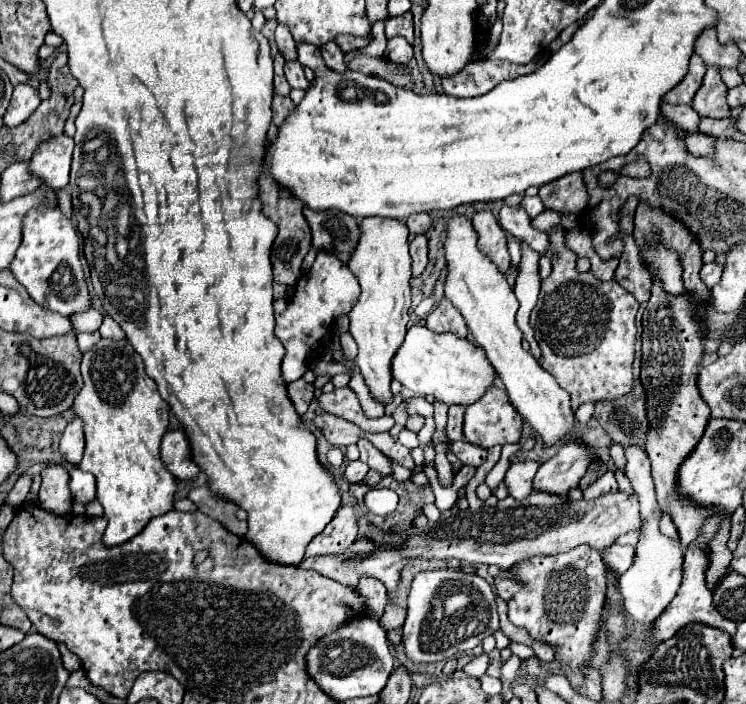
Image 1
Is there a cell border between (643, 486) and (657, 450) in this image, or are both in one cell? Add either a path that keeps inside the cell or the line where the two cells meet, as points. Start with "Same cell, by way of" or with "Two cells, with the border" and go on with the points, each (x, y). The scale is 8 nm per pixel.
Two cells, with the border (645, 450), (651, 462), (651, 475), (655, 484), (657, 501), (660, 505), (661, 511)

